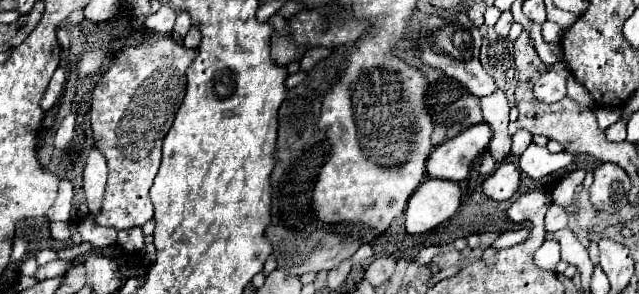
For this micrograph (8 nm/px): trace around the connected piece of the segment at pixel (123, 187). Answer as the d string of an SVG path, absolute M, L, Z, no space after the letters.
M157 33L147 37L141 45L127 47L121 53L117 53L109 69L103 73L99 85L93 91L91 111L89 111L95 147L105 155L109 163L109 181L107 181L105 199L101 205L101 213L95 215L95 221L99 225L115 229L133 229L133 227L143 227L147 221L153 219L154 207L149 191L161 163L161 143L167 131L171 129L175 113L185 97L185 85L187 85L185 71L195 57L197 49L187 49L175 43L171 35Z

